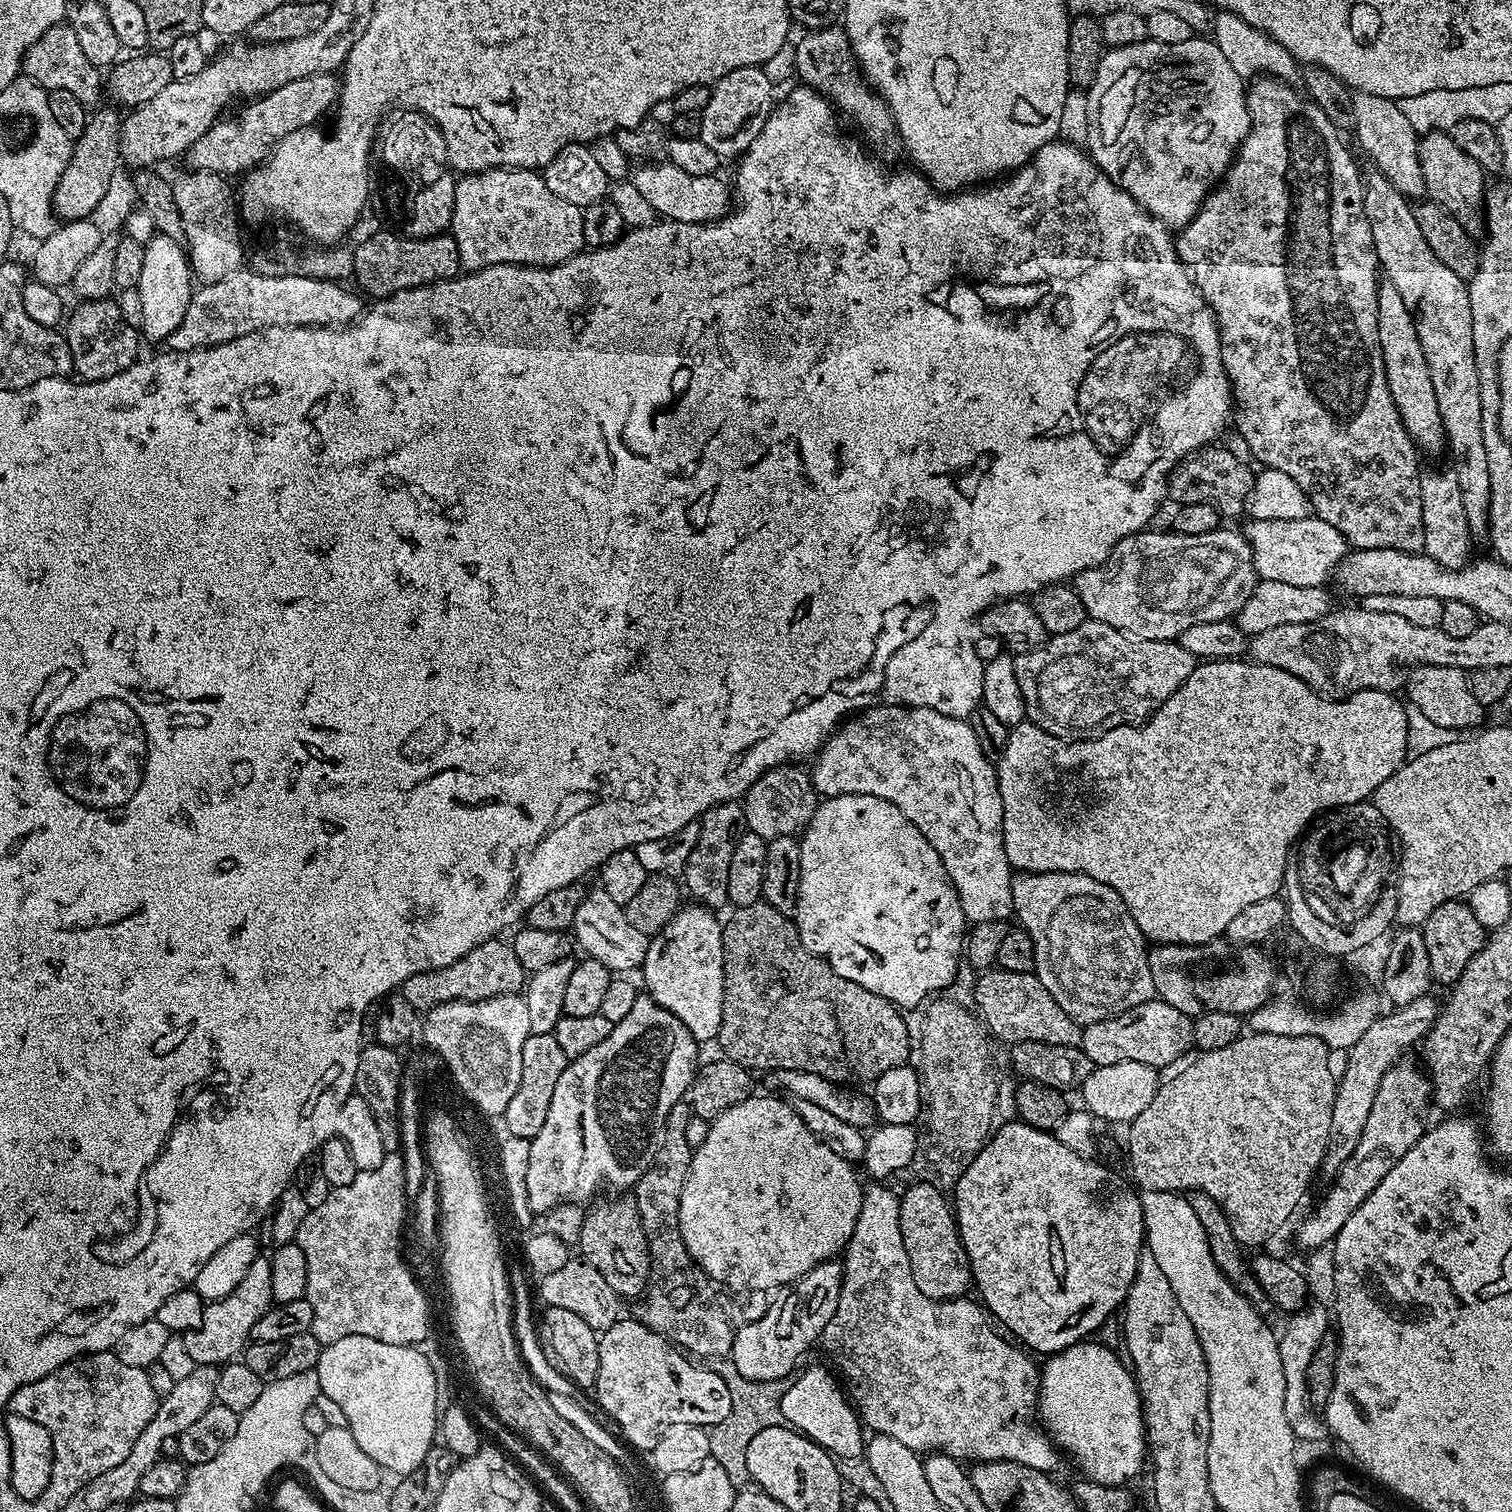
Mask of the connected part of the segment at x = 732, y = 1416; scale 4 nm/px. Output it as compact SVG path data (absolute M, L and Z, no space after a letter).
M726 1364L720 1370L730 1393L731 1410L720 1423L708 1428L710 1438L711 1459L719 1462L730 1473L735 1483L742 1484L749 1479L748 1468L745 1467L745 1450L748 1449L750 1439L759 1431L778 1425L783 1421L780 1411L781 1391L776 1391L777 1385L771 1381L748 1380L738 1374L735 1367Z

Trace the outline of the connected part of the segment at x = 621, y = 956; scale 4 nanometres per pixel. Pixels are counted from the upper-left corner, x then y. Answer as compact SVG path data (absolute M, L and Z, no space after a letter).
M595 890L583 897L576 912L572 916L571 931L576 931L574 940L577 945L585 948L587 955L606 966L613 974L628 974L631 968L639 969L645 958L650 954L649 937L638 931L626 918L621 904L614 902L610 894Z

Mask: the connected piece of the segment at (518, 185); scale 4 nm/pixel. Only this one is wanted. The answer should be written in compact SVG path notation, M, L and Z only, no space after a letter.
M491 168L461 175L454 190L450 234L464 270L495 264L550 268L585 247L583 211L562 202L546 187L543 175L530 168Z

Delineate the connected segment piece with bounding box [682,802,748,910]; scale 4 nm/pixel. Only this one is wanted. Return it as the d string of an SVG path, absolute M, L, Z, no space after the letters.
M740 802L718 804L705 812L698 821L700 837L688 859L682 873L684 884L693 892L701 905L712 910L719 910L728 904L726 894L726 874L730 870L730 862L734 859L734 846L744 835L748 823L744 817L744 805Z

